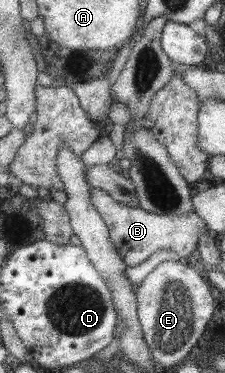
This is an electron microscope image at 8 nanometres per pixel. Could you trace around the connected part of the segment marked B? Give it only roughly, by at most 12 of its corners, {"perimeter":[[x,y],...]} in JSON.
{"perimeter":[[90,187],[127,267],[183,261],[209,229],[198,212],[158,215]]}

